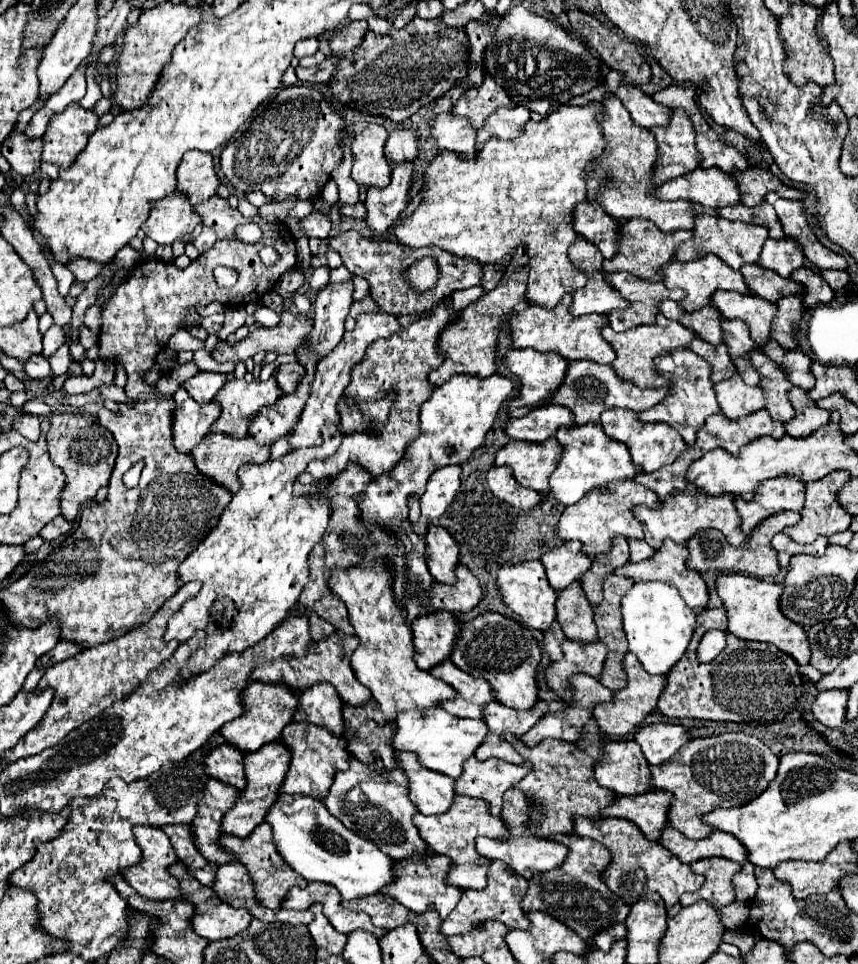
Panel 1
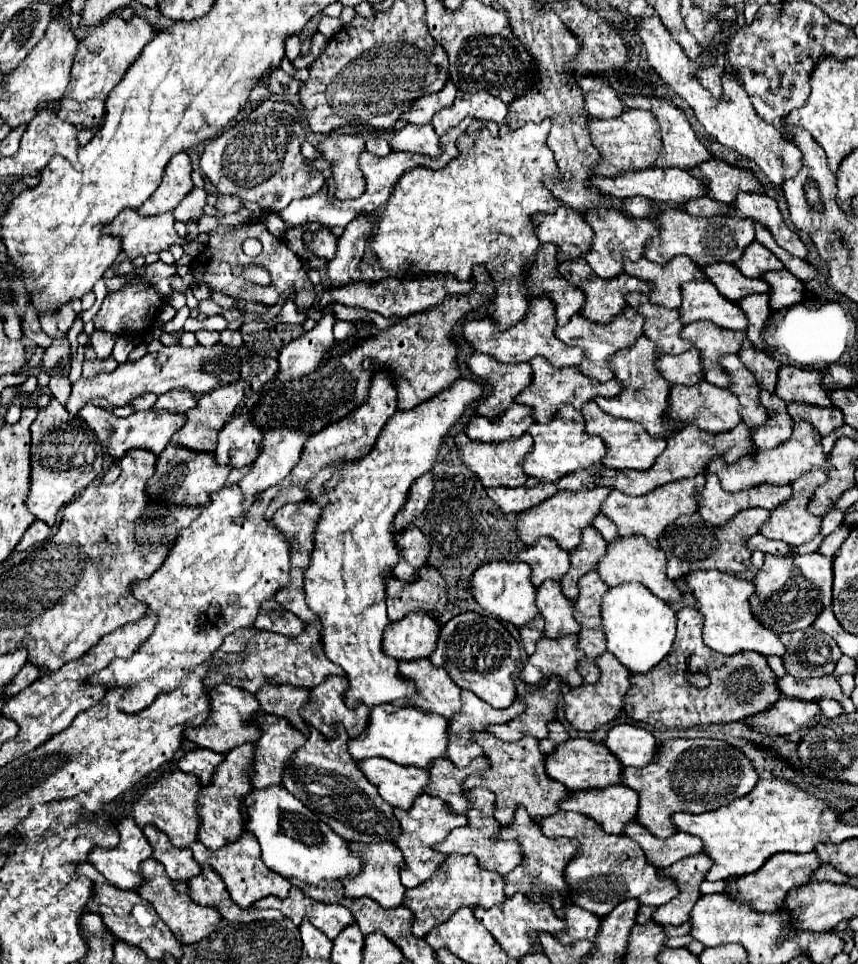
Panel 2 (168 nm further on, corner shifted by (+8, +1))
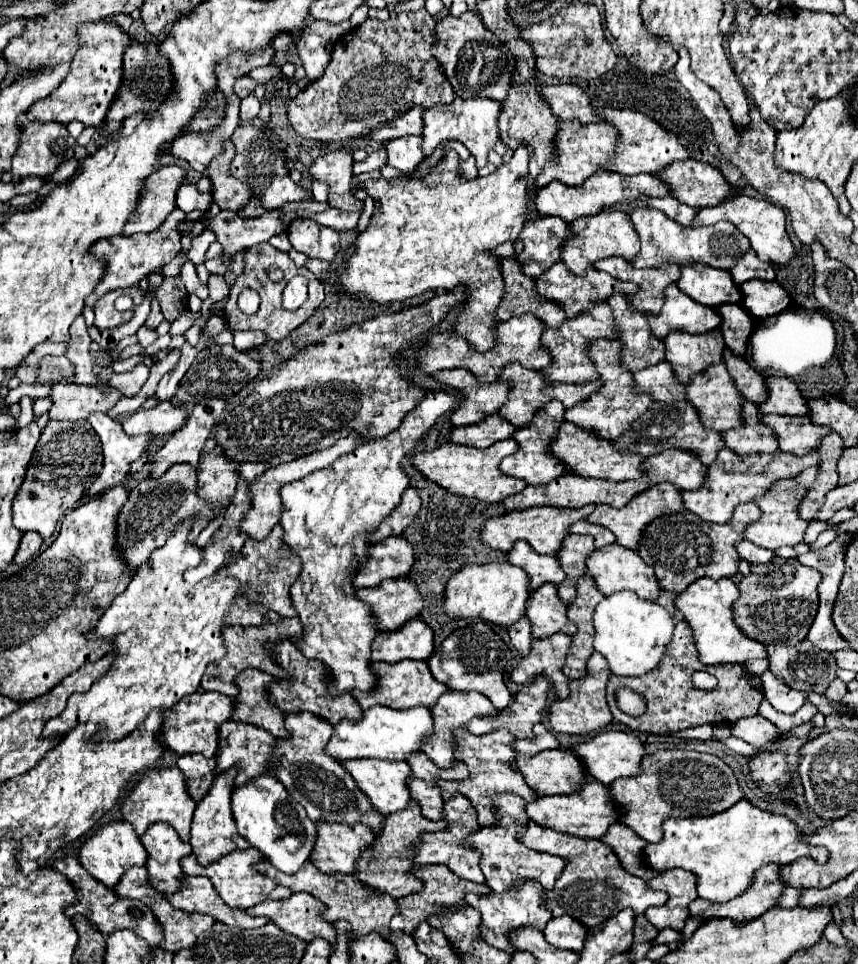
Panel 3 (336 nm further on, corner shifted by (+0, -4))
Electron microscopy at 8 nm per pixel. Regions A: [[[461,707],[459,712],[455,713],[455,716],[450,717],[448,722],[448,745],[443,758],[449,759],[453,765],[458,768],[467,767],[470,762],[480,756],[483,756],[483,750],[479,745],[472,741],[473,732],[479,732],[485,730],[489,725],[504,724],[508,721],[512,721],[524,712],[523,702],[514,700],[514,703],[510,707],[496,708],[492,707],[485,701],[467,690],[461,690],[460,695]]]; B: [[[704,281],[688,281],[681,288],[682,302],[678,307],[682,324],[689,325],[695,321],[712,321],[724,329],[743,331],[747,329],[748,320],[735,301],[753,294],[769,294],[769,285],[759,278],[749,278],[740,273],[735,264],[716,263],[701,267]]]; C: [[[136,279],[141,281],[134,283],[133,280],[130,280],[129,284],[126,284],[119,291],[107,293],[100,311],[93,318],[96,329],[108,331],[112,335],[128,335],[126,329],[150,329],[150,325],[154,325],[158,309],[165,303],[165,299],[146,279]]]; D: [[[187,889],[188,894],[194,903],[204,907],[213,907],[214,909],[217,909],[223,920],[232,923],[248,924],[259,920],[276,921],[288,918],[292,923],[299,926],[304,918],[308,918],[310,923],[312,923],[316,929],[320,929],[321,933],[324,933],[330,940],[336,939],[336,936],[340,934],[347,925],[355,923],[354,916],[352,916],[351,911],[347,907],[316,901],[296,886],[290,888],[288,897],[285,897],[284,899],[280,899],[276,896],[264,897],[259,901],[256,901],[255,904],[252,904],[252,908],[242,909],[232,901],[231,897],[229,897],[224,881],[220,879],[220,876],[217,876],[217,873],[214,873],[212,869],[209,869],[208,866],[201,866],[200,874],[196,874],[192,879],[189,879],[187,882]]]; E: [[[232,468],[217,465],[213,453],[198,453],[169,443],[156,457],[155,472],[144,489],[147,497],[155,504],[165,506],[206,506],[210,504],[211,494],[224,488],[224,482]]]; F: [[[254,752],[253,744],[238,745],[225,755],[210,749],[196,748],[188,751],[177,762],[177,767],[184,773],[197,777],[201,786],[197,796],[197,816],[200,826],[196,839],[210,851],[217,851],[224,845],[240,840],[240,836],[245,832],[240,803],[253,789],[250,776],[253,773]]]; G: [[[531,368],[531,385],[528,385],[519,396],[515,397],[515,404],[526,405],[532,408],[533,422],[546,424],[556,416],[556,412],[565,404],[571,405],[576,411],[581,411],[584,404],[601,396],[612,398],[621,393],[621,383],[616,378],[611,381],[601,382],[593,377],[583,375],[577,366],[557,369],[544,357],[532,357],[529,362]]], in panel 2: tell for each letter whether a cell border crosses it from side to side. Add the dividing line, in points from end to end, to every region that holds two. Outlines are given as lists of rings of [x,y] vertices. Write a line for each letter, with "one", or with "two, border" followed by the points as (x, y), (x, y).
A: one
B: two, border (705, 280), (708, 280), (725, 298), (734, 302)
C: one
D: two, border (252, 908), (275, 908), (285, 917)
E: one
F: two, border (225, 755), (217, 765), (210, 783), (201, 787)
G: one

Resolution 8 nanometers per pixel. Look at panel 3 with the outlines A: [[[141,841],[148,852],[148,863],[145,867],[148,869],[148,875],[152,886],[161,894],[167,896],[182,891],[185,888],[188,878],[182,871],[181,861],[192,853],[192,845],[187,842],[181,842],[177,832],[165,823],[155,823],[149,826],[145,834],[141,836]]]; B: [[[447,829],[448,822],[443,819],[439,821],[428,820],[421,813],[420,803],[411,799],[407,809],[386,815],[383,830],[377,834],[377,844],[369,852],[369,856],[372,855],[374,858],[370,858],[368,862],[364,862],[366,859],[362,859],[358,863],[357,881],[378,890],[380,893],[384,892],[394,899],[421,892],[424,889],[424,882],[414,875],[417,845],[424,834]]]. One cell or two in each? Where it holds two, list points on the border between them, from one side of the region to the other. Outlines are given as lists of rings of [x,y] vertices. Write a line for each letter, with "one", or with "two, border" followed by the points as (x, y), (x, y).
A: one
B: one

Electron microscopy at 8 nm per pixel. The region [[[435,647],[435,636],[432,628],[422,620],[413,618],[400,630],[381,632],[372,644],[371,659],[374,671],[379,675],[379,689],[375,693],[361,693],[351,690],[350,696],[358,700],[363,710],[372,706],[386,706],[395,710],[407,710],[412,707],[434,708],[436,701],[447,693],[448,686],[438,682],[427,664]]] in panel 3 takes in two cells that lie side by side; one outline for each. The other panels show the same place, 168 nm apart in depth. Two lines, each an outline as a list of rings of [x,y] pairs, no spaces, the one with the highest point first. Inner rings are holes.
[[[418,617],[408,621],[400,630],[381,632],[372,644],[371,659],[374,664],[394,664],[404,659],[428,661],[435,649],[432,628]]]
[[[404,659],[394,664],[378,662],[374,664],[374,671],[379,675],[379,689],[375,693],[361,693],[359,690],[351,690],[350,696],[358,700],[363,710],[372,706],[386,706],[395,710],[407,710],[412,707],[434,708],[436,701],[447,693],[448,686],[438,682],[432,673],[427,661]]]

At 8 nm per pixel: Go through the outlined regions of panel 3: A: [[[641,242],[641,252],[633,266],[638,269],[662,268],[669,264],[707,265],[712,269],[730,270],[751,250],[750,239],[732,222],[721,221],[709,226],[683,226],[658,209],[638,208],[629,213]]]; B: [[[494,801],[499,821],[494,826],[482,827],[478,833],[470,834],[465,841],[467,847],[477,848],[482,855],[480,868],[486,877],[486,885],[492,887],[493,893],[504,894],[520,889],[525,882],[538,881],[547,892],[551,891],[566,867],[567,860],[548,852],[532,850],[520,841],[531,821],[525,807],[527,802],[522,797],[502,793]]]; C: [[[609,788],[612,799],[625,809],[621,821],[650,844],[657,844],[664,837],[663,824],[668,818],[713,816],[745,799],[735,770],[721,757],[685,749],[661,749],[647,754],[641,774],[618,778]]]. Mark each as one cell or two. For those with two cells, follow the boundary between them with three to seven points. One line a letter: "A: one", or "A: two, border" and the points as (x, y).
A: one
B: one
C: one

